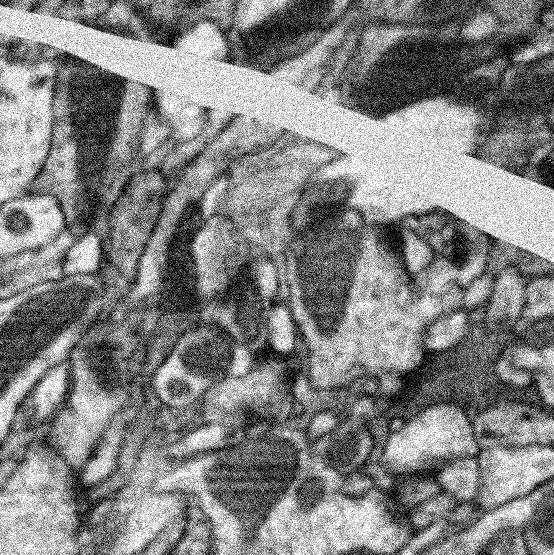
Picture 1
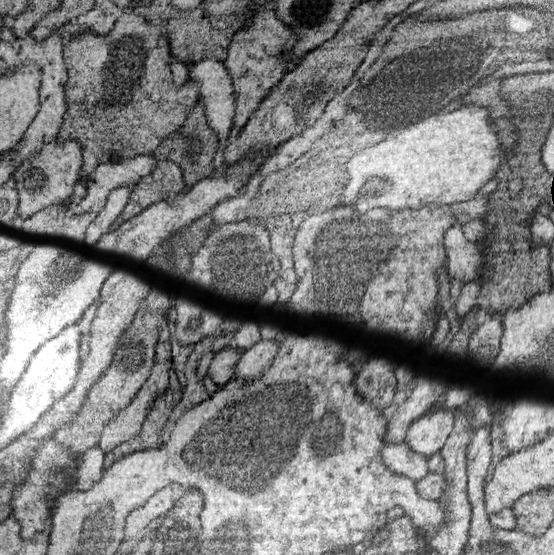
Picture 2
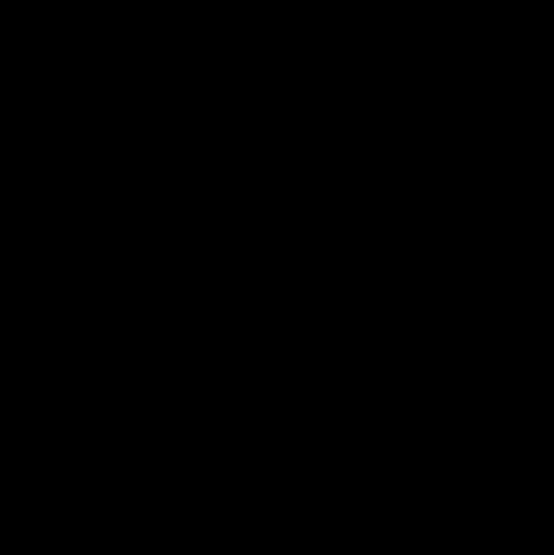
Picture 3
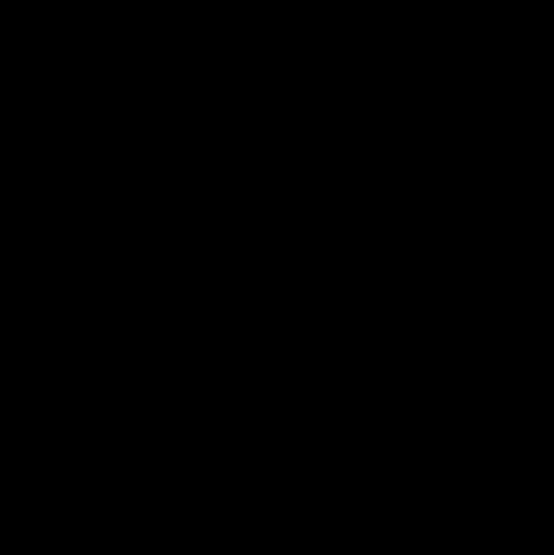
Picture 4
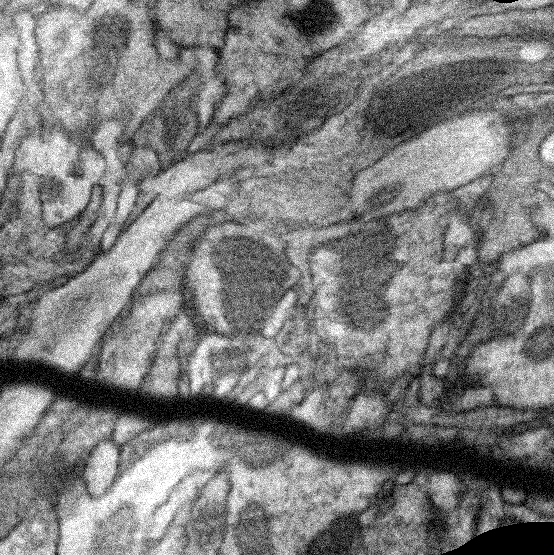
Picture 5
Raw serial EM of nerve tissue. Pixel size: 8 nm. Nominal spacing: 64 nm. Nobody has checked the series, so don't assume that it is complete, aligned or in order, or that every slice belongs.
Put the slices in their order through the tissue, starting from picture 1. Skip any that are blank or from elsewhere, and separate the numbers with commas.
1, 2, 5

